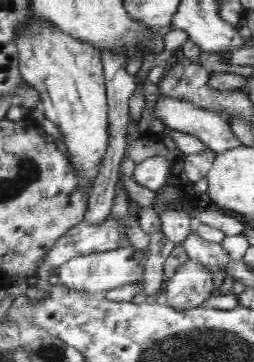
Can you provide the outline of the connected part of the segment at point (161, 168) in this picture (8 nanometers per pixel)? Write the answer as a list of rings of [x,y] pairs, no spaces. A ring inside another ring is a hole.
[[[154,155],[148,157],[135,166],[134,181],[142,187],[158,192],[171,178],[170,167],[170,162],[165,156]]]

